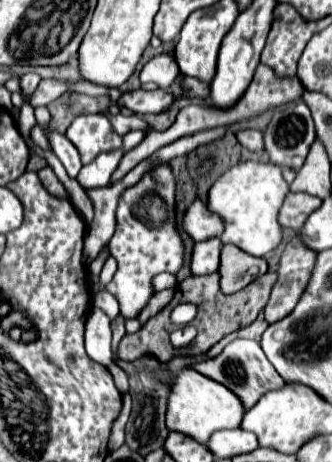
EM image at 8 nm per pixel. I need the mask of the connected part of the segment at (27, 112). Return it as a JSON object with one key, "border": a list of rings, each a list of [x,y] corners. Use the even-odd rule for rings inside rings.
{"border":[[[23,103],[21,107],[21,117],[19,117],[19,123],[21,127],[27,131],[31,129],[31,125],[35,123],[35,115],[33,115],[33,107],[29,107],[29,103]]]}

